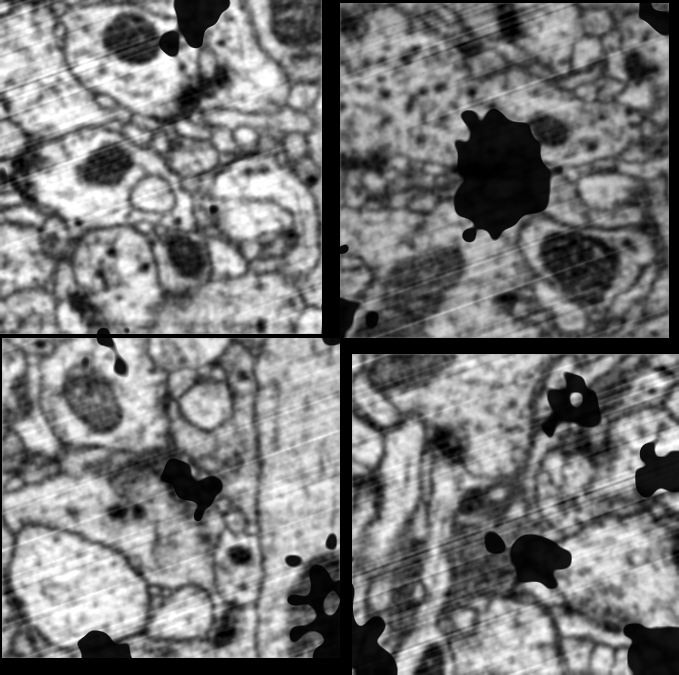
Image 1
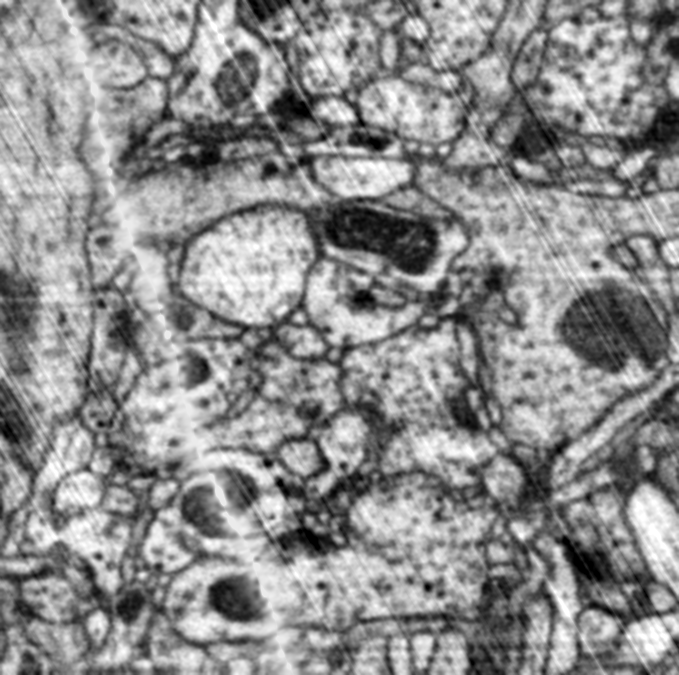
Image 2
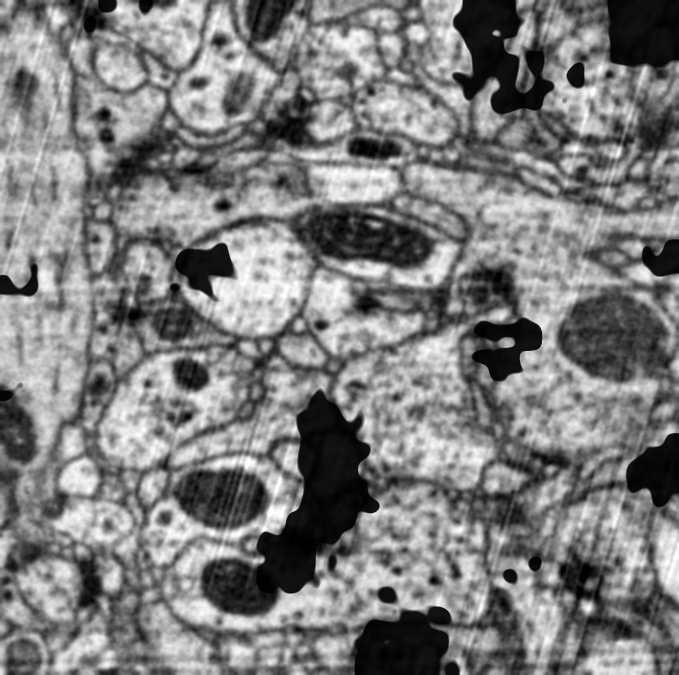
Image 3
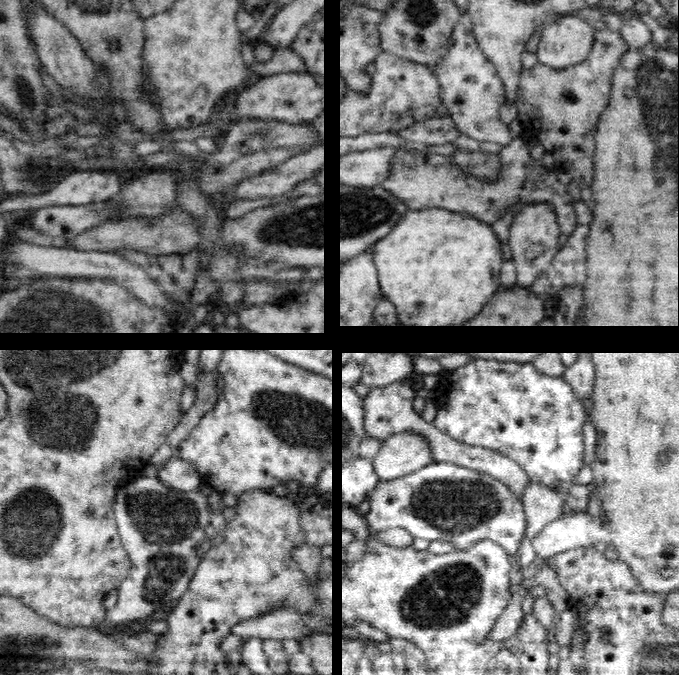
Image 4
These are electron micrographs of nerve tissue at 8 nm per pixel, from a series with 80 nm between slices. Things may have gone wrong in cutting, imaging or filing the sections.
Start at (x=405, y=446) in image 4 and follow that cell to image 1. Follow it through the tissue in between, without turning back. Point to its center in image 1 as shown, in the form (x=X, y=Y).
(x=1, y=140)

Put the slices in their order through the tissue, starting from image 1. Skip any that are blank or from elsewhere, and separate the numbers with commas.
1, 2, 3, 4

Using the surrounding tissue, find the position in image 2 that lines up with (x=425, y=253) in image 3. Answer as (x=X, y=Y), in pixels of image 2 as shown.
(x=422, y=244)

